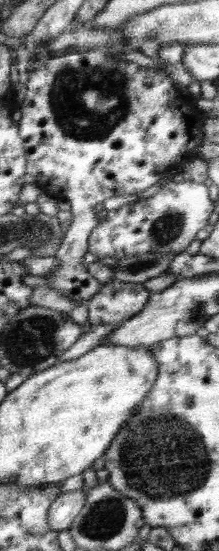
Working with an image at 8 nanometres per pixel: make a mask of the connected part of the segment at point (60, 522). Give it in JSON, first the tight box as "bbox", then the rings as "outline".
{"bbox":[49,489,86,531],"outline":[[[84,489],[76,490],[72,493],[64,494],[57,498],[52,508],[49,510],[50,525],[54,531],[68,531],[69,526],[86,502],[86,492]]]}

